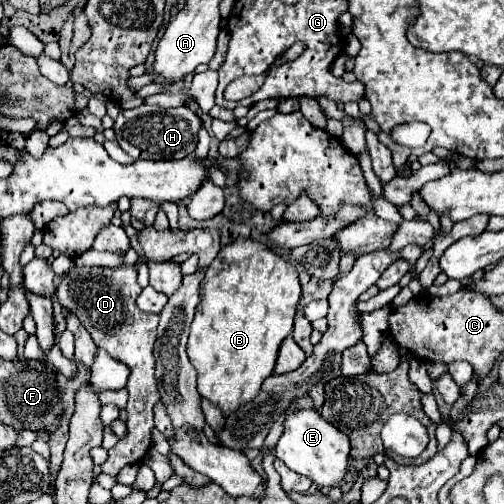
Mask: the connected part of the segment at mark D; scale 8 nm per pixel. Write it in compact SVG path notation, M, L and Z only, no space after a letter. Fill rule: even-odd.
M121 266L121 268L71 268L59 282L57 282L57 298L59 302L77 318L83 322L83 326L89 330L93 342L107 350L115 360L121 360L129 366L131 376L127 382L129 390L129 402L127 402L127 434L109 450L107 462L101 466L101 470L109 476L117 476L121 468L127 464L143 462L151 448L153 438L153 408L159 402L157 384L153 378L153 346L157 340L157 314L145 314L137 308L135 300L141 292L141 286L137 282L137 270L133 266Z

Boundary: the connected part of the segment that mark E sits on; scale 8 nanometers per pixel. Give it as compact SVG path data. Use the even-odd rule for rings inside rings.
M295 410L285 420L285 432L275 446L275 456L287 464L289 470L309 476L319 486L339 486L349 470L349 438L327 422L317 410Z

